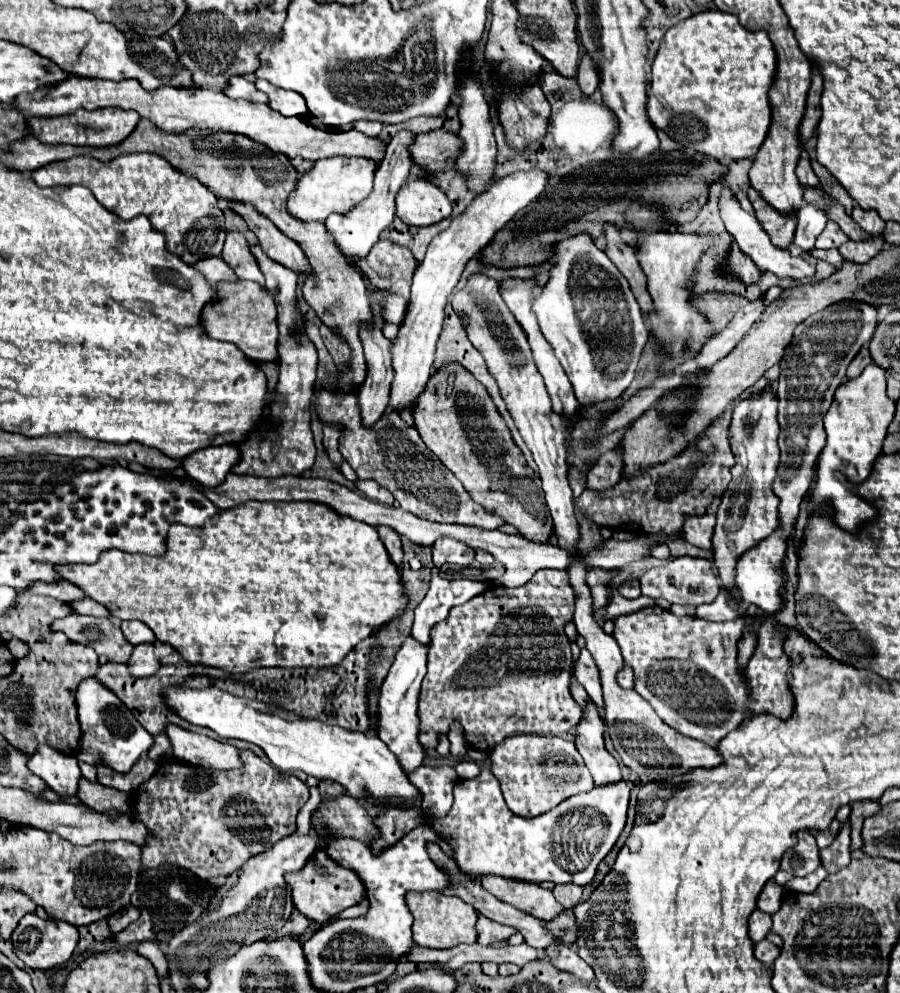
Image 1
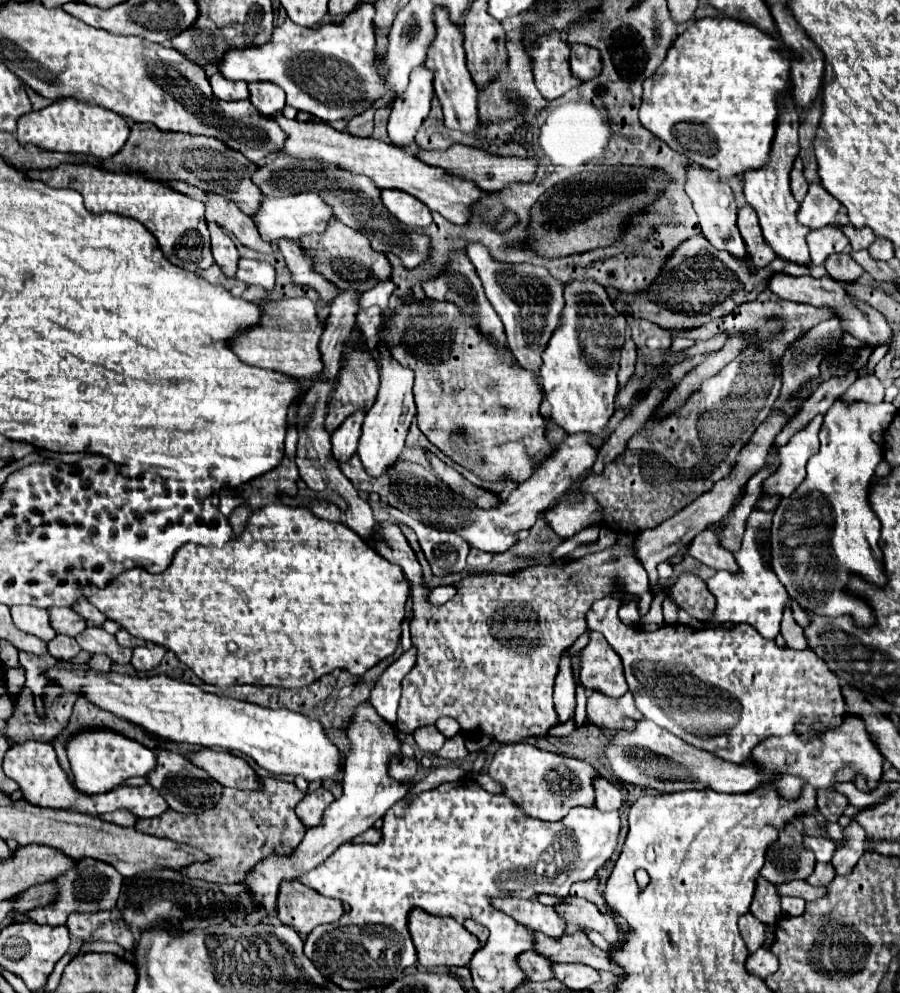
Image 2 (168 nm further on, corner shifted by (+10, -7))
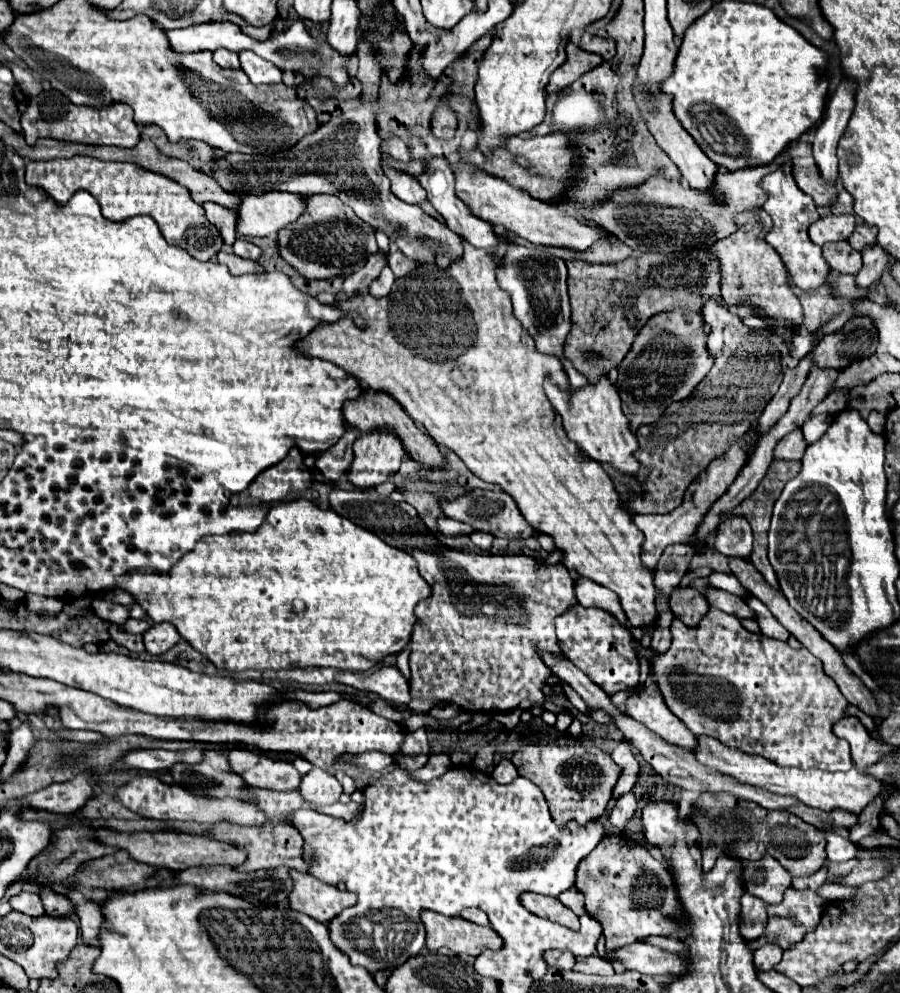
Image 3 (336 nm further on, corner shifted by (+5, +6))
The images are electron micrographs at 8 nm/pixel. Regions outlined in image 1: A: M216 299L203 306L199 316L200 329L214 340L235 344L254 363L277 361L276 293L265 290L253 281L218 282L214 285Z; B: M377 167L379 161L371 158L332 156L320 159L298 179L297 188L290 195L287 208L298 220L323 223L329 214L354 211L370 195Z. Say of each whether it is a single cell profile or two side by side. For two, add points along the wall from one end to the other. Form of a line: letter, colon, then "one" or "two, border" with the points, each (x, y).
A: one
B: one

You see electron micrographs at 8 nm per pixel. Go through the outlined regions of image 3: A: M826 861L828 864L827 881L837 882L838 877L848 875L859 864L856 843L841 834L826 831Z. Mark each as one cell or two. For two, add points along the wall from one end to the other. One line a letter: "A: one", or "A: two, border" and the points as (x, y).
A: two, border (856, 857), (842, 861), (829, 864)

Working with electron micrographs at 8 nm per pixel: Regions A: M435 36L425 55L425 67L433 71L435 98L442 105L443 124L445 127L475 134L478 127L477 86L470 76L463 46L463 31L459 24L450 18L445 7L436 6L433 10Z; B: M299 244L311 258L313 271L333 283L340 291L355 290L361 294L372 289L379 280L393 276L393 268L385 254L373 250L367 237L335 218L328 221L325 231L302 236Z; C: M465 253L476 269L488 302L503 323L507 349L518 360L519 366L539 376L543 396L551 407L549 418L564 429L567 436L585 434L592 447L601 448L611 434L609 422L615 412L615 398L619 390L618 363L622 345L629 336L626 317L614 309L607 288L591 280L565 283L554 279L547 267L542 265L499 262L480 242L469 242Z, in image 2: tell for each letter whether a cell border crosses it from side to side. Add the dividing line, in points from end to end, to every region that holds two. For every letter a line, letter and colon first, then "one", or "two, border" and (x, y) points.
A: one
B: one
C: two, border (566, 283), (563, 290), (564, 308), (560, 325), (540, 354), (541, 362), (538, 374)

